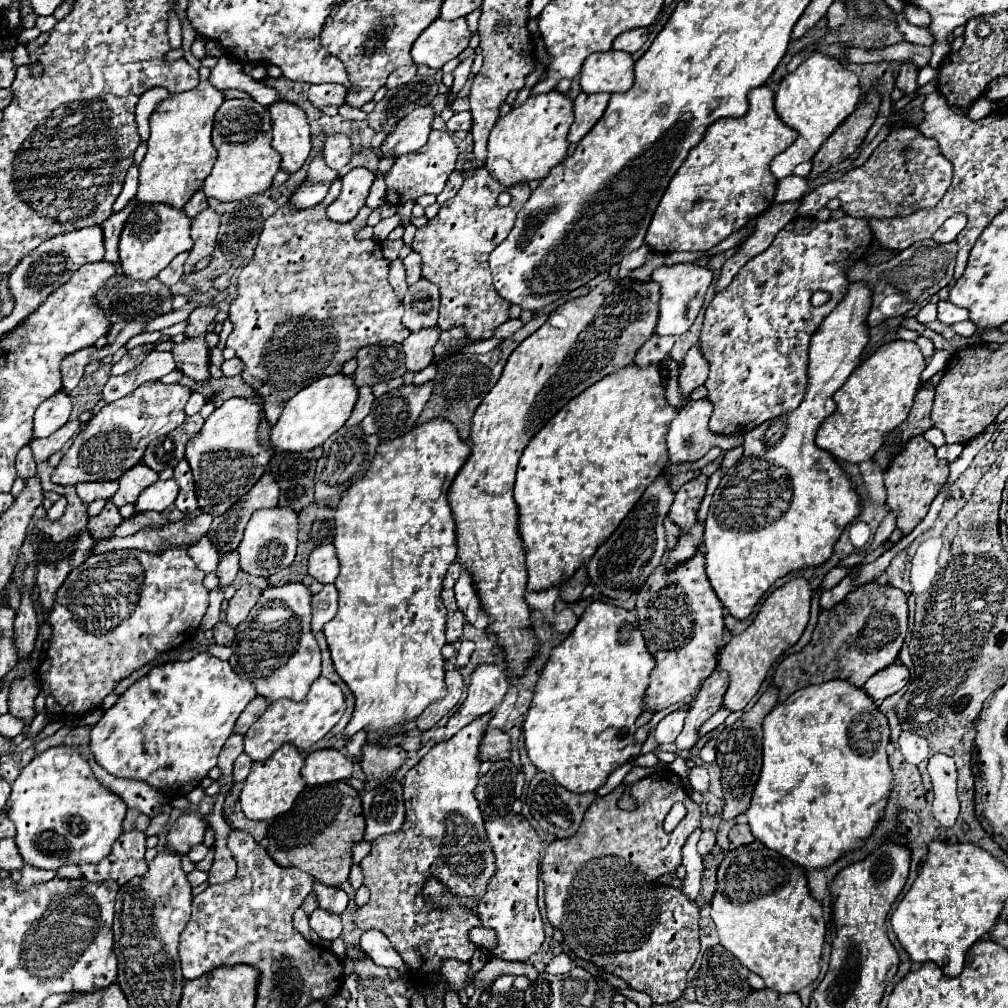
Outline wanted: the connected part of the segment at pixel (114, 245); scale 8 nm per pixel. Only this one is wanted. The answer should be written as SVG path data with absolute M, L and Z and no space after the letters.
M130 202L122 212L118 214L112 214L104 224L102 224L102 230L104 230L104 248L106 248L106 254L102 260L106 262L112 262L114 266L118 266L118 240L120 240L120 232L124 228L124 222L126 218L130 216L134 208L134 202Z

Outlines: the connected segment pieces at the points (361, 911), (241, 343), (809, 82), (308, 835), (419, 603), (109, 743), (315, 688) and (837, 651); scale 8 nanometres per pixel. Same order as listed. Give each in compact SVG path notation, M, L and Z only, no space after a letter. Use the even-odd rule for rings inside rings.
M484 714L474 720L466 728L462 728L456 736L446 742L436 744L408 774L404 780L404 804L406 804L406 820L396 834L382 836L376 844L372 844L372 852L360 862L364 874L364 886L370 888L370 900L366 906L358 908L354 914L354 924L360 930L376 928L380 930L402 956L406 966L410 968L408 978L414 984L424 984L430 974L438 974L442 962L446 958L454 958L458 962L470 962L476 946L470 940L470 930L480 926L478 914L468 908L468 900L482 900L486 894L486 884L490 876L494 876L494 852L486 840L484 818L478 810L478 800L474 798L474 788L478 784L478 744L484 734L484 726L490 722L492 714ZM428 878L440 880L454 896L460 898L458 904L452 906L430 906L422 900L422 888Z
M340 178L330 186L326 198L312 206L312 208L296 208L294 204L284 204L280 206L264 224L264 230L260 234L260 242L256 246L256 252L254 252L254 258L248 266L242 268L240 272L240 278L238 278L238 298L230 304L230 320L234 322L234 330L232 334L228 336L228 342L226 346L230 346L236 356L246 364L244 372L242 372L242 378L246 380L246 384L250 384L258 394L266 394L266 408L272 410L282 410L284 402L280 402L280 394L296 394L300 392L302 388L306 388L308 384L312 384L314 380L320 380L324 376L332 376L336 372L342 370L342 364L350 358L356 356L358 348L364 348L364 346L370 346L370 344L378 344L378 342L384 342L384 340L392 340L392 342L404 342L410 335L410 330L402 326L402 314L404 314L404 306L402 302L396 298L394 290L390 288L388 284L388 260L382 256L382 250L380 250L380 242L376 240L358 240L356 238L356 232L362 230L366 226L366 220L368 220L368 210L358 214L358 218L354 218L352 222L348 224L336 224L332 222L328 216L326 216L326 208L340 196L340 188L342 188L342 182Z
M816 52L806 62L802 62L796 72L788 74L778 84L776 92L776 112L786 126L798 132L798 138L786 152L778 154L772 160L770 172L778 180L782 180L790 176L798 164L812 160L818 148L826 142L826 138L856 110L858 100L860 100L860 86L856 74L846 70L836 58Z
M348 782L308 786L294 808L278 816L268 828L268 854L278 866L296 866L312 874L320 884L340 886L352 868L352 846L364 840L362 796Z
M442 418L428 420L426 424L420 424L420 426L412 428L410 432L406 432L406 434L394 438L394 440L380 442L378 452L376 452L368 472L364 474L364 478L358 480L354 486L348 488L348 492L342 494L342 500L340 500L340 504L336 508L336 514L334 514L334 526L336 528L334 528L334 542L332 542L334 548L336 548L336 558L340 560L340 574L336 578L336 590L340 594L340 604L338 604L336 616L324 626L324 636L326 636L326 642L328 642L332 662L334 662L334 668L338 672L338 676L348 684L348 688L356 696L356 708L354 708L352 720L344 730L346 738L354 736L358 730L366 730L368 734L378 732L380 734L378 744L384 744L384 742L388 742L388 738L394 738L394 732L400 730L408 720L418 718L430 702L446 696L444 658L442 658L442 652L440 652L446 644L446 638L444 638L446 606L440 598L440 592L442 592L442 580L446 576L446 570L456 560L456 532L454 532L456 524L454 524L452 510L448 506L446 494L448 494L448 488L450 488L454 476L458 474L458 470L466 462L468 454L470 454L470 446L460 438L454 424L450 424Z
M196 654L188 662L154 666L120 696L114 708L104 712L102 720L92 728L88 748L94 760L112 776L144 780L170 798L186 796L216 766L224 740L232 734L238 716L252 698L256 698L254 684L234 674L228 662L212 654Z
M320 676L312 684L308 696L302 702L292 702L288 698L272 702L268 710L244 734L244 752L252 760L266 760L282 744L294 744L298 750L306 750L338 724L344 710L346 710L346 702L340 686Z
M876 582L856 588L842 604L832 610L822 610L810 644L802 652L790 654L778 666L774 686L780 690L780 702L804 686L830 680L846 680L856 688L862 688L870 676L884 670L898 658L906 632L908 604L902 590Z

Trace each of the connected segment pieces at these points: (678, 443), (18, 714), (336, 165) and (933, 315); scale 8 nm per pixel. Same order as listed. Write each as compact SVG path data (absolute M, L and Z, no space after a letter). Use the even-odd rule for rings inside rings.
M698 400L698 402L688 402L686 408L678 412L678 416L672 420L670 430L668 430L668 456L672 464L686 464L686 462L696 462L700 460L710 448L718 446L723 451L740 446L744 442L743 435L726 436L714 434L708 428L708 420L712 414L712 402L710 400Z
M34 674L26 676L24 680L14 680L10 690L10 714L14 718L20 718L24 726L30 726L30 722L36 716L34 710L34 698L38 696L38 678Z
M332 134L326 138L326 148L324 148L324 160L332 170L344 168L352 158L352 142L344 134Z
M928 302L926 306L922 306L922 308L920 308L920 312L918 312L918 316L916 316L916 320L918 320L918 322L922 322L922 324L938 321L937 305L932 302Z

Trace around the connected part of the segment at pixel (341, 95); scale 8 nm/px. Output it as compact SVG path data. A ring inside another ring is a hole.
M312 84L310 86L310 102L314 106L342 106L348 90L340 84Z

